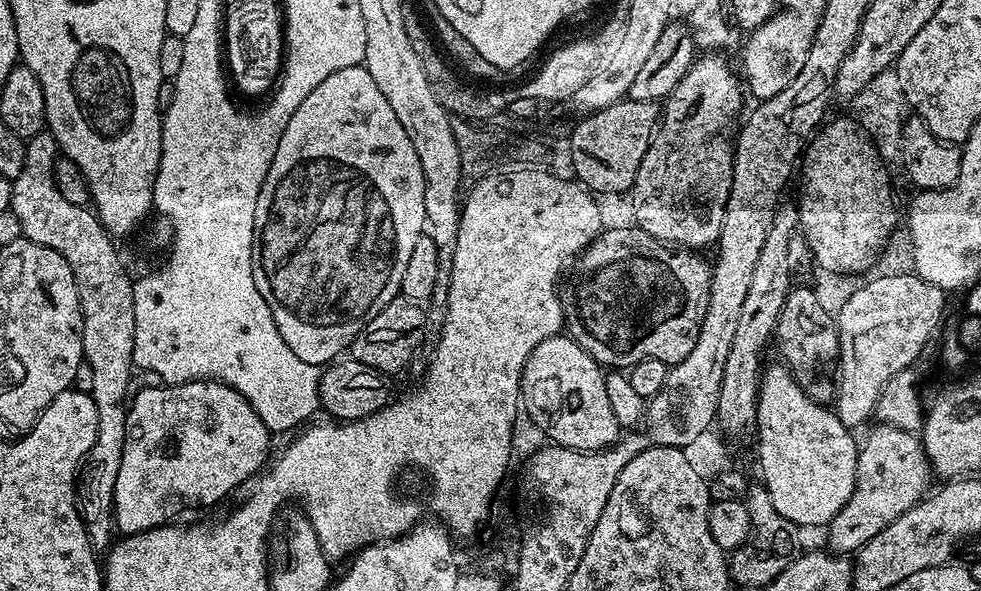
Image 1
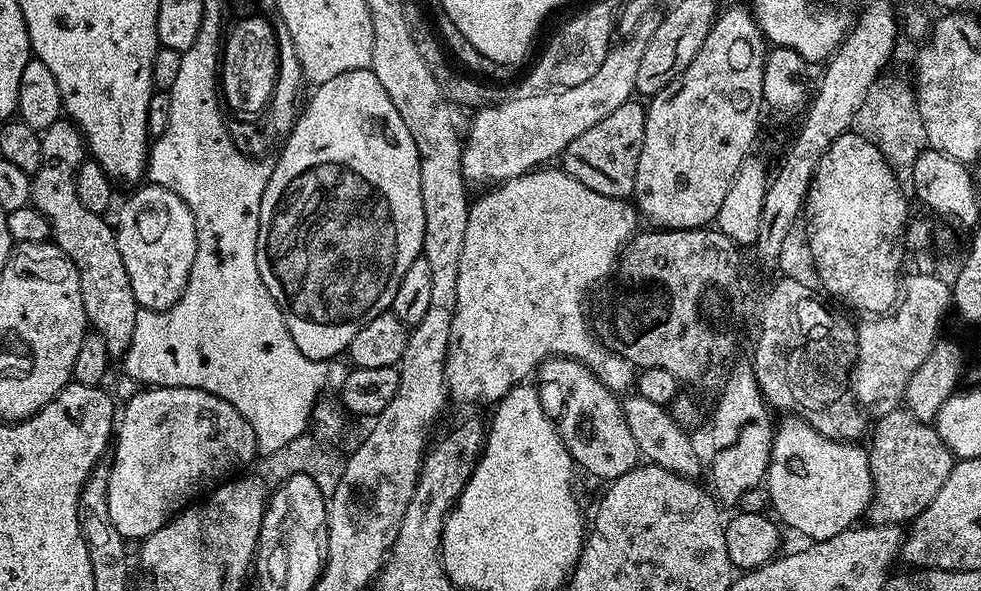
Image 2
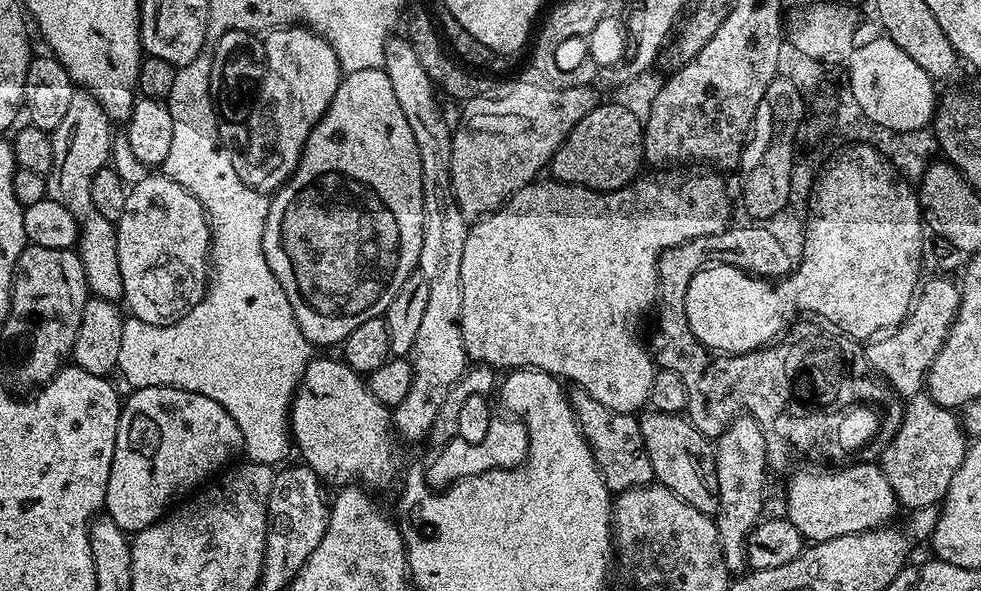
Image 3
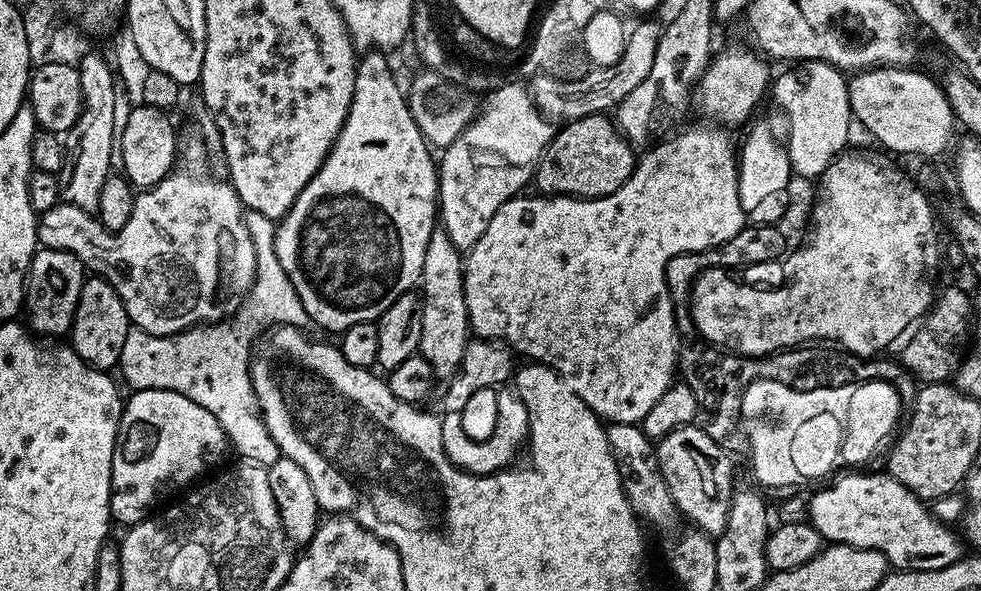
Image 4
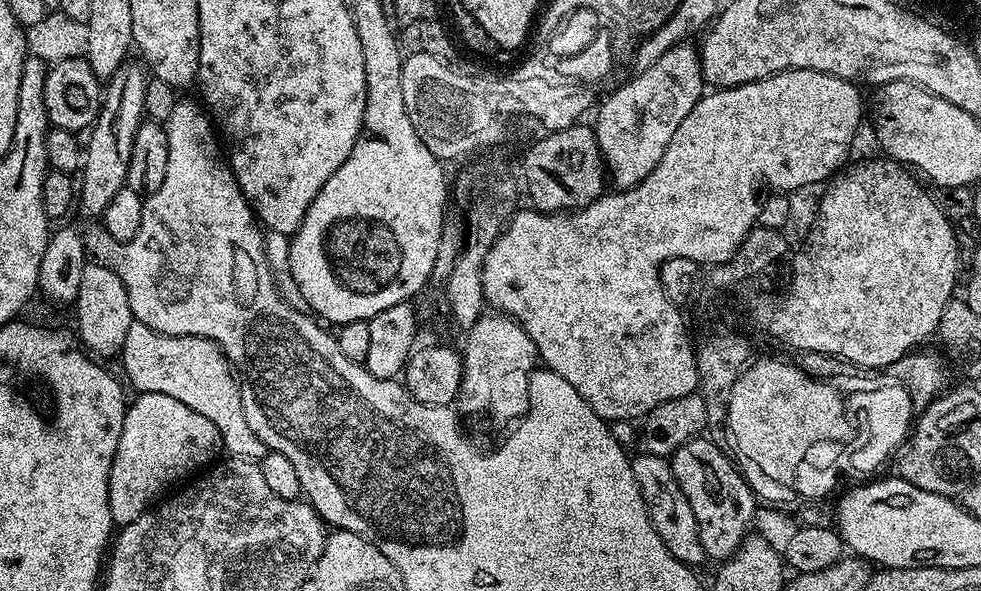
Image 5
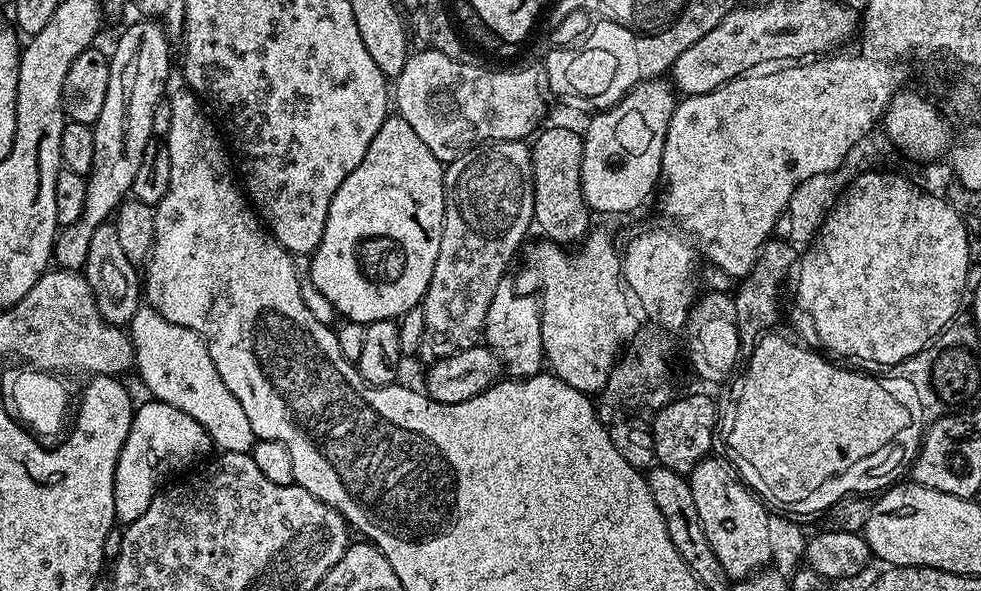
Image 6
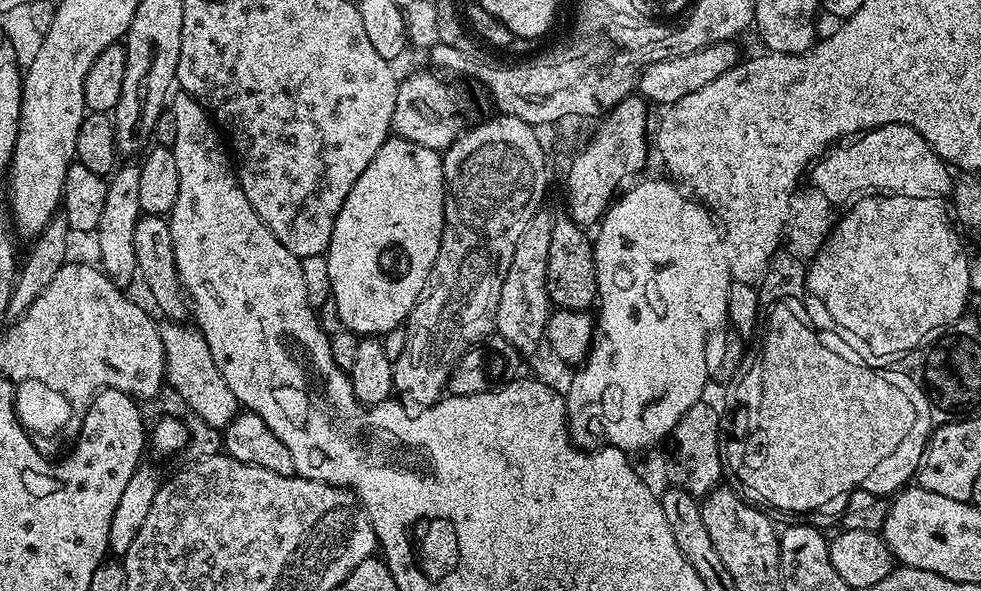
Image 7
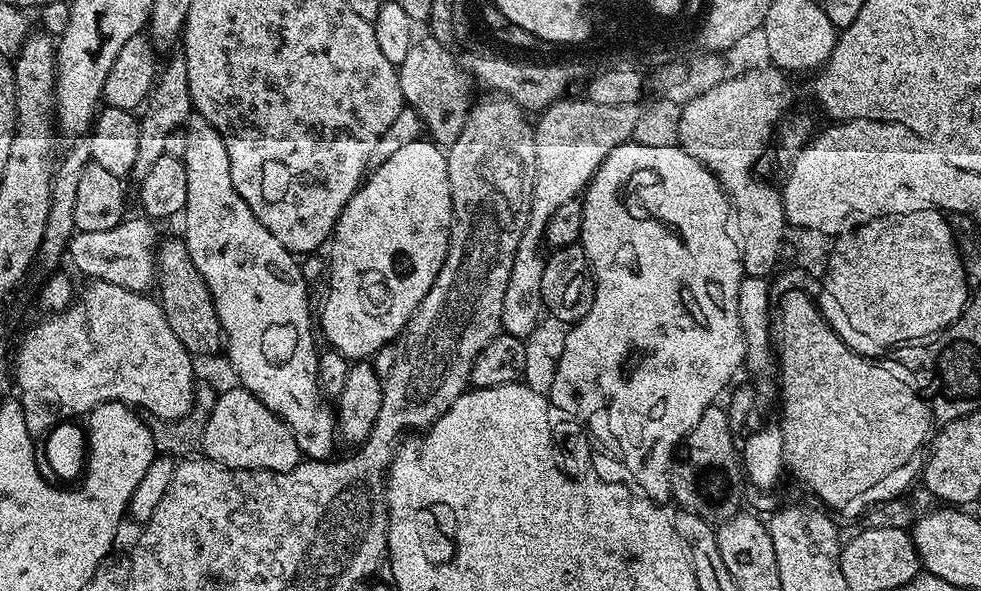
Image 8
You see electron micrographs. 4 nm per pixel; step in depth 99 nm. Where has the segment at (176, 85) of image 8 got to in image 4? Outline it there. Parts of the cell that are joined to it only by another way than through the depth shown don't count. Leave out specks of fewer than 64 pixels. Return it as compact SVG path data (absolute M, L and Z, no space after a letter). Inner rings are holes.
M87 277L82 293L79 294L70 333L70 346L78 356L92 368L97 368L100 371L109 371L117 367L123 343L126 342L126 334L131 327L132 323L126 314L125 306L108 280L105 280L104 277Z

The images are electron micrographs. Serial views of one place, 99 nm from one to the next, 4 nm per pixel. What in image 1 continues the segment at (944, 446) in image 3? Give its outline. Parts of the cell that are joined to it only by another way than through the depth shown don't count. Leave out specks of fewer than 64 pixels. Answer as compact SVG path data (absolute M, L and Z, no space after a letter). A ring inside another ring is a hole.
M877 423L875 427L876 429L862 440L856 453L854 490L846 506L842 506L842 510L838 510L838 514L834 514L832 521L826 525L829 544L827 547L836 554L848 554L853 550L859 550L863 544L870 542L870 538L874 538L874 534L882 534L882 530L886 530L886 526L890 526L894 518L902 518L906 510L910 510L919 500L924 499L929 491L928 483L934 480L930 458L924 453L924 445L917 433L907 432L889 424Z

